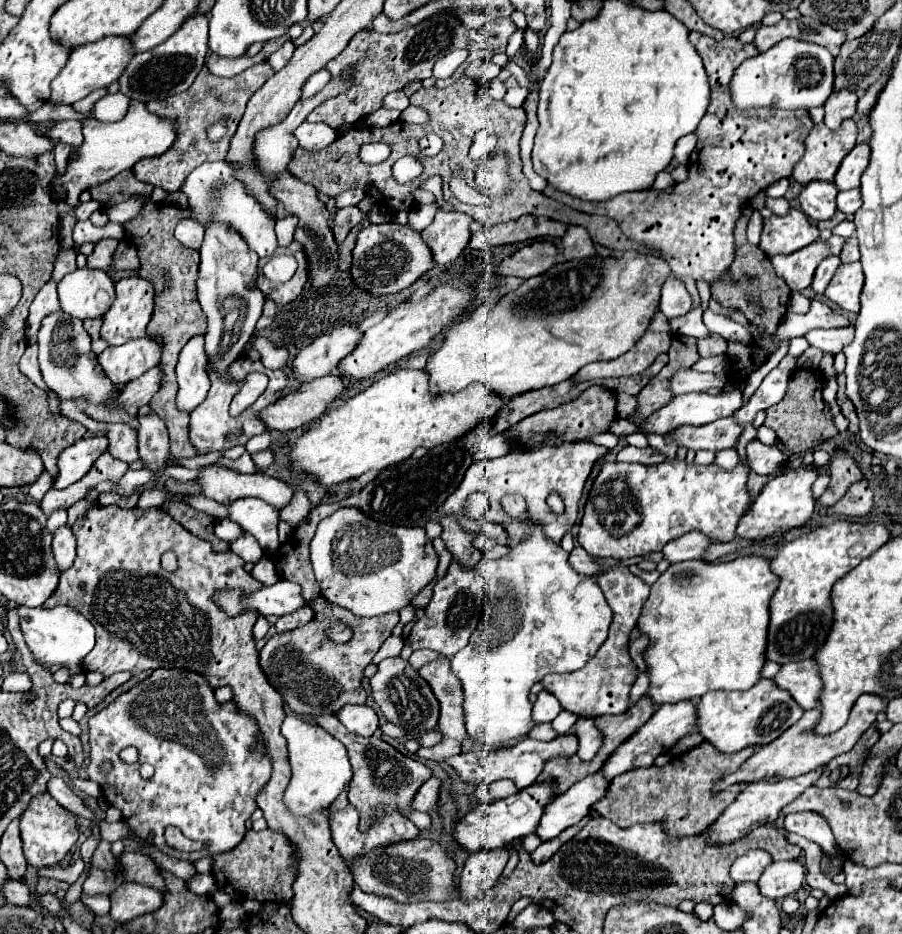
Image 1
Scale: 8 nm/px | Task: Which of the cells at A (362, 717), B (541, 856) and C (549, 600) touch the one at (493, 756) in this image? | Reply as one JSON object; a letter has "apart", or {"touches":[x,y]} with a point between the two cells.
{"A":"apart","B":"apart","C":{"touches":[502,745]}}

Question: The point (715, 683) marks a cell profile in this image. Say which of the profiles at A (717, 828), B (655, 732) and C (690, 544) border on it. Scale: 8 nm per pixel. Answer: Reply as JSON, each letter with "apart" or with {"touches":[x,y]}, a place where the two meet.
{"A":"apart","B":{"touches":[676,703]},"C":{"touches":[685,561]}}

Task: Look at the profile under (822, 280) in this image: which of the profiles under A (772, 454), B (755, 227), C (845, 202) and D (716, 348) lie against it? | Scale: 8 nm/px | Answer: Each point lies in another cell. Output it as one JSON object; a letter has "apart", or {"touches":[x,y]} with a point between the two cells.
{"A":"apart","B":"apart","C":"apart","D":"apart"}

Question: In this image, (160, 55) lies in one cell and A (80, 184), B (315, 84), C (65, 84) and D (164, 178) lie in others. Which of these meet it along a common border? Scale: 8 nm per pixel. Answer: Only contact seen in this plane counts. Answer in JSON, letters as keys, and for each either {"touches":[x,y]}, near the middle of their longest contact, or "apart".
{"A":{"touches":[139,101]},"B":"apart","C":{"touches":[125,66]},"D":{"touches":[180,91]}}

